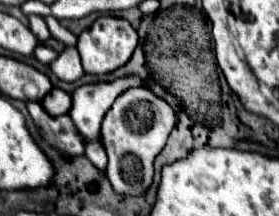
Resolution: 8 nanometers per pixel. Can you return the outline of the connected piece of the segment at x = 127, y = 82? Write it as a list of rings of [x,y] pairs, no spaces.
[[[128,74],[128,76],[116,78],[116,80],[112,80],[112,82],[84,84],[84,86],[80,86],[80,88],[76,88],[74,94],[72,94],[72,110],[70,110],[70,116],[72,116],[74,124],[76,124],[76,128],[80,130],[80,134],[84,134],[84,138],[86,138],[86,142],[88,142],[84,154],[88,156],[88,160],[99,170],[106,168],[106,154],[104,154],[104,148],[100,146],[100,134],[98,134],[98,132],[100,132],[100,122],[102,122],[104,114],[110,110],[112,102],[114,102],[122,92],[126,92],[128,88],[134,88],[134,86],[144,86],[144,80],[138,78],[136,74]]]

